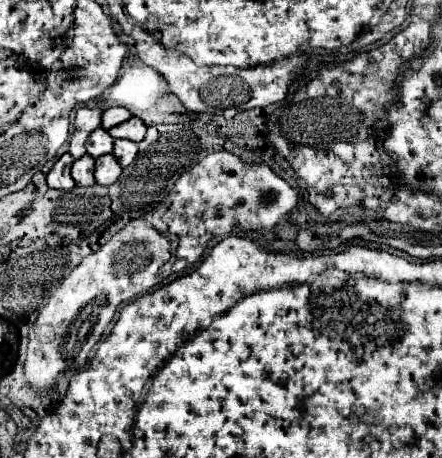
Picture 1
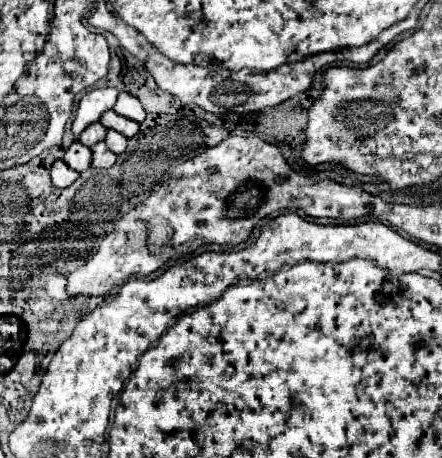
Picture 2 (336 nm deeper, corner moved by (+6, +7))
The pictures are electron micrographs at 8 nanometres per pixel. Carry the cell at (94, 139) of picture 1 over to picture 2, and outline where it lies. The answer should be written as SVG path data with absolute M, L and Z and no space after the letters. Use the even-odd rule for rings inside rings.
M95 122L95 124L91 124L85 132L81 132L81 136L79 136L77 140L79 140L83 146L91 148L93 144L97 144L97 142L105 140L105 134L107 134L107 130L105 130L99 122Z

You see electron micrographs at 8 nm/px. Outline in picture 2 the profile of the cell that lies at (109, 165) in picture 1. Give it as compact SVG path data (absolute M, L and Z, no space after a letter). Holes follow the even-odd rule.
M99 142L91 148L93 152L93 168L111 168L115 164L115 154L105 146L105 142Z

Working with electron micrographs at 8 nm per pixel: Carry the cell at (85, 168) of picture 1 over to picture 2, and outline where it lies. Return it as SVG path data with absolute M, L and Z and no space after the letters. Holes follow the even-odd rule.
M75 140L69 146L69 150L65 152L65 158L63 160L65 160L65 164L69 168L73 168L77 172L83 172L83 170L87 170L91 166L91 150L87 146L83 146L81 142Z

